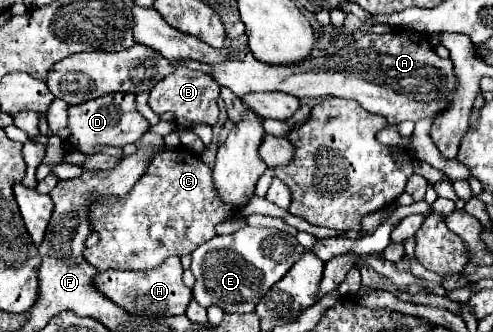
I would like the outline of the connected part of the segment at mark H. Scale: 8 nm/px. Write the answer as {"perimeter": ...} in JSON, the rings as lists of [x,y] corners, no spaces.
{"perimeter":[[[170,256],[166,262],[162,262],[158,268],[148,270],[148,272],[136,272],[136,270],[104,270],[96,278],[96,288],[128,310],[130,314],[140,314],[140,316],[176,316],[184,314],[190,300],[192,292],[190,288],[182,282],[182,266],[178,256]]]}

